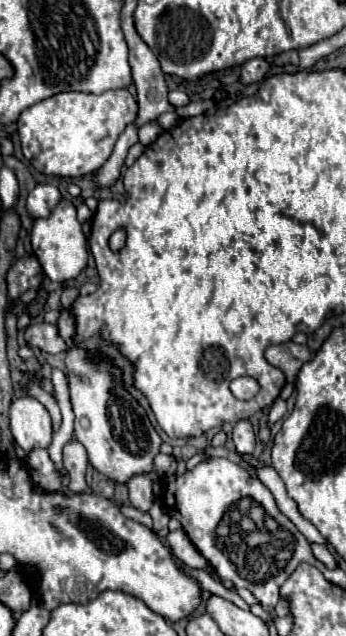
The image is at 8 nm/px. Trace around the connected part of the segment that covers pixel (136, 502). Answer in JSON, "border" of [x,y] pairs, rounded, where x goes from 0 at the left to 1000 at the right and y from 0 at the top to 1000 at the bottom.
{"border":[[[431,744],[431,747],[402,747],[402,750],[384,750],[373,759],[367,759],[367,769],[373,769],[373,785],[379,785],[379,794],[413,807],[431,807],[431,800],[442,797],[442,753],[454,750],[454,744]]]}

